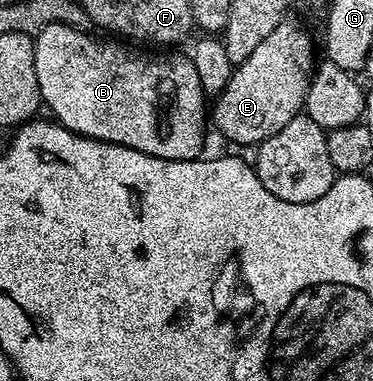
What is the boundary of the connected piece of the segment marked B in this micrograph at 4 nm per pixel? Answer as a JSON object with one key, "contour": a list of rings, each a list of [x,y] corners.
{"contour":[[[52,23],[34,35],[34,73],[38,73],[38,89],[43,106],[52,110],[51,118],[79,135],[138,149],[154,157],[197,158],[204,147],[206,96],[191,58],[187,54],[172,55],[176,53],[133,49],[120,41],[107,43],[106,40],[95,39],[87,33],[87,30],[70,24]]]}

